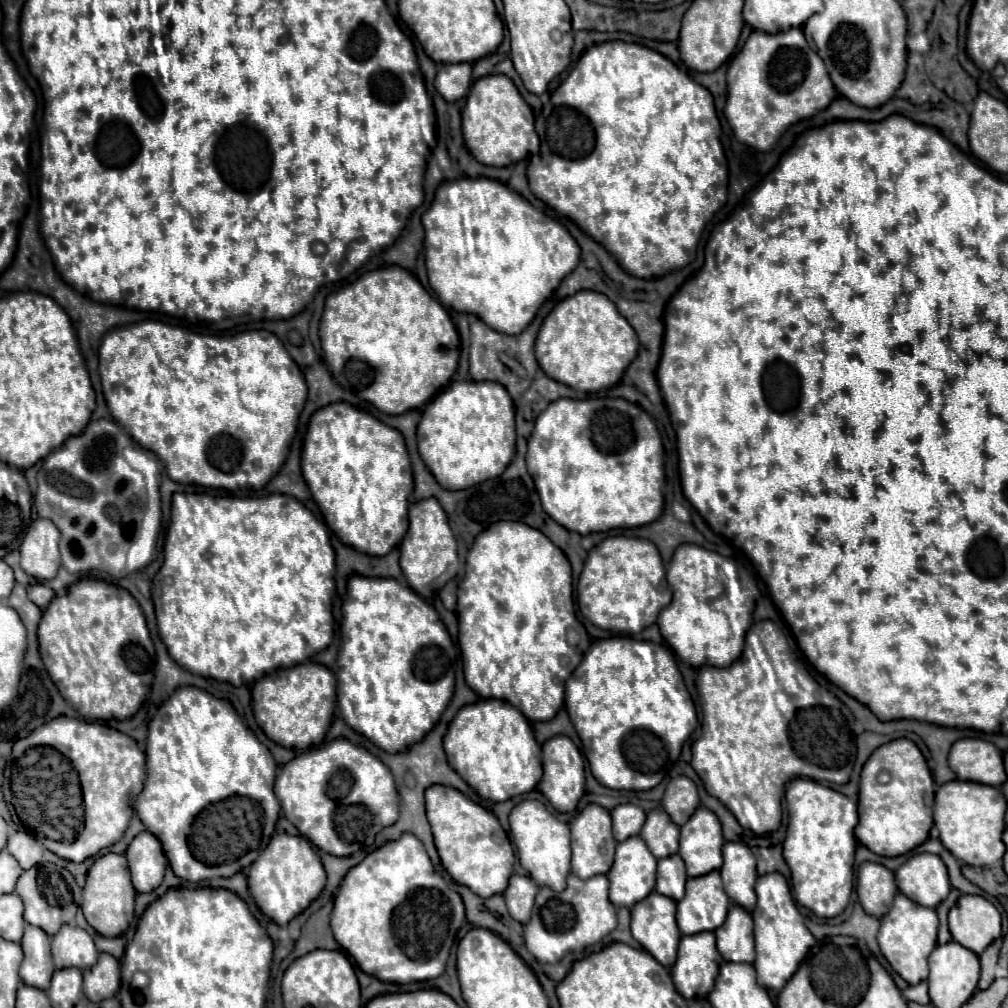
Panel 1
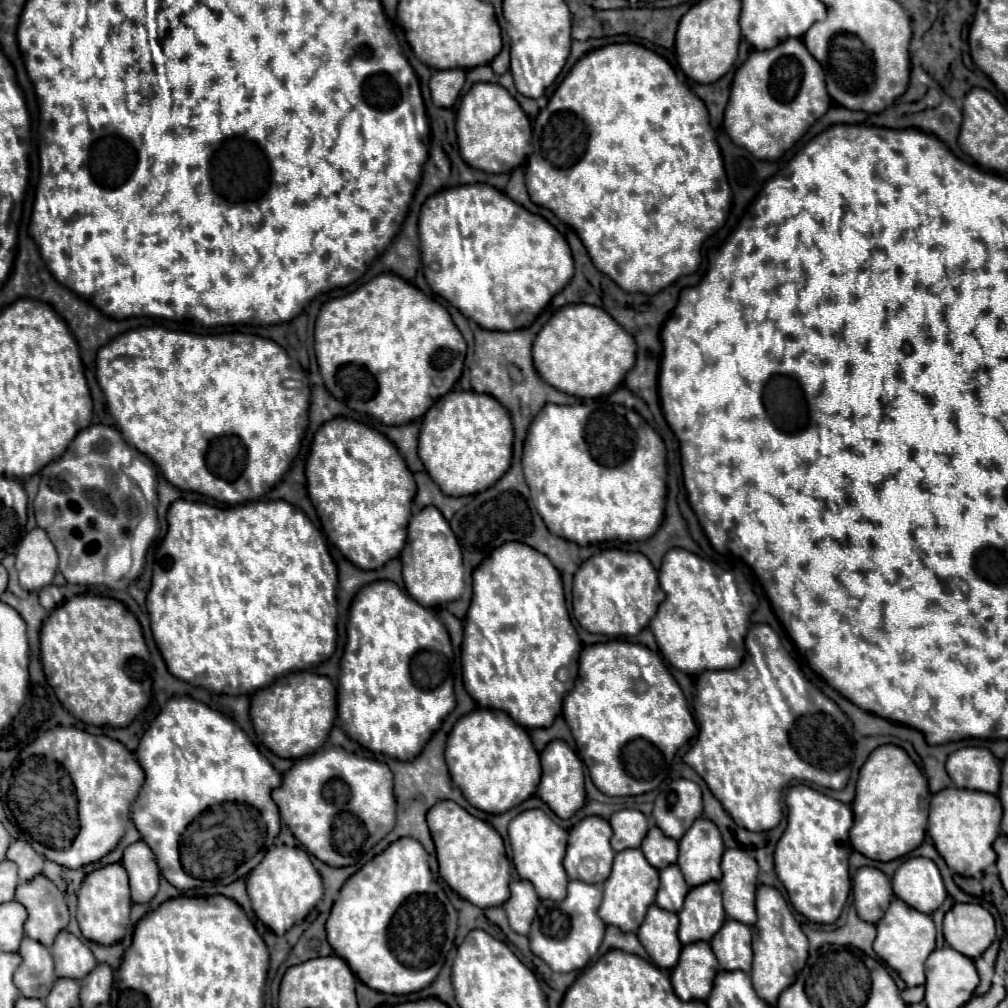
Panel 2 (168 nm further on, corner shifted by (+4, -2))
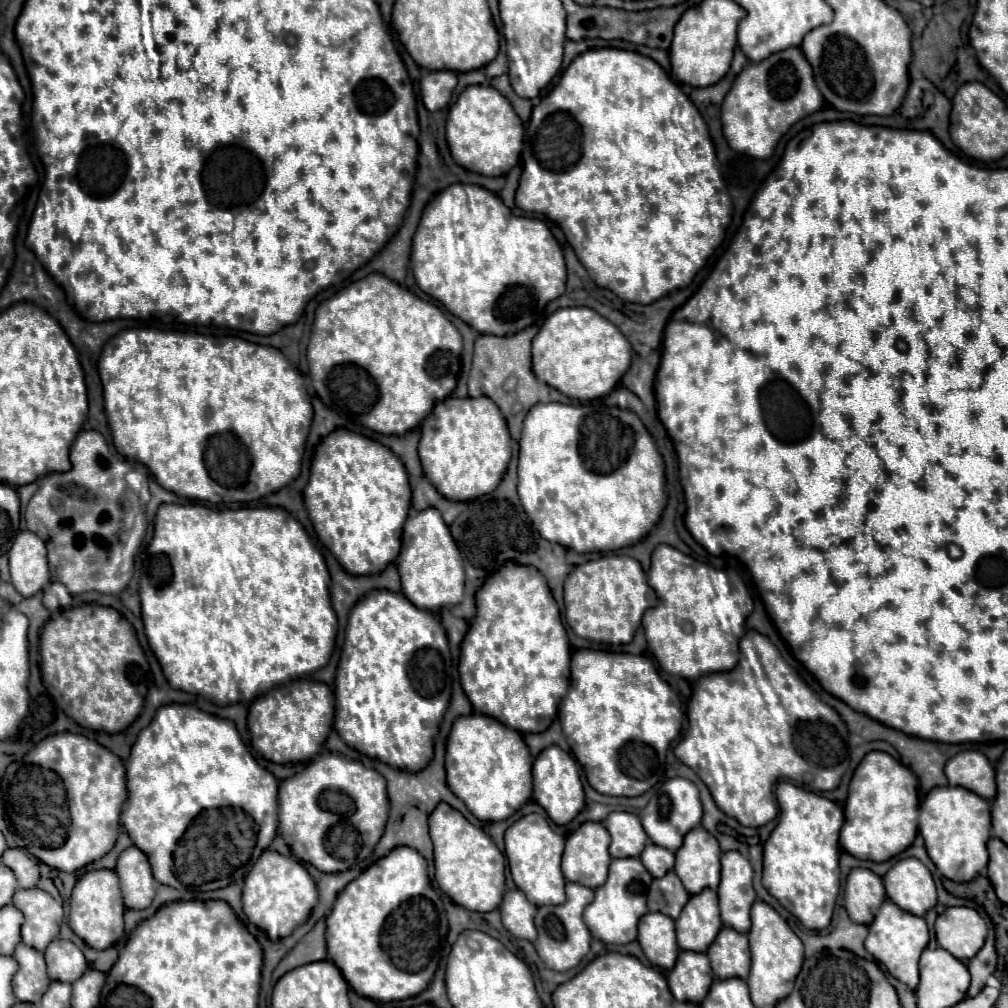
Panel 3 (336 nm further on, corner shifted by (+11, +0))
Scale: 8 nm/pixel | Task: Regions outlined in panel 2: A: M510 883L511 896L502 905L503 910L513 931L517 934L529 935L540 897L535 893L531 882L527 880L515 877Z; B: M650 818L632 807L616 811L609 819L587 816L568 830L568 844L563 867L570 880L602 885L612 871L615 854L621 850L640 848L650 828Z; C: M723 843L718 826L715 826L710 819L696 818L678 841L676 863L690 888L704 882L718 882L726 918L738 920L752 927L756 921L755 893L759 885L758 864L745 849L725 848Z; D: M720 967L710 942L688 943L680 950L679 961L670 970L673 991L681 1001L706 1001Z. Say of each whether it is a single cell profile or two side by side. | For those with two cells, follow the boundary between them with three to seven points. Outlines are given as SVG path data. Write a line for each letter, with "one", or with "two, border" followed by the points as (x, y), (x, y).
A: one
B: two, border (608, 819), (607, 821), (611, 828), (609, 843), (615, 853)
C: two, border (726, 848), (721, 856), (721, 876), (718, 881)
D: one

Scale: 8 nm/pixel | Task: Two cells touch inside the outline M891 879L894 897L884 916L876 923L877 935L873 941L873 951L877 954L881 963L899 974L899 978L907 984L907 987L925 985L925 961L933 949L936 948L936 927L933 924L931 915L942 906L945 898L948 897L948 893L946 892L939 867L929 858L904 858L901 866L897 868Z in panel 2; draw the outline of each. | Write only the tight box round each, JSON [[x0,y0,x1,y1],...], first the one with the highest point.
[[892,858,948,915],[873,897,936,987]]

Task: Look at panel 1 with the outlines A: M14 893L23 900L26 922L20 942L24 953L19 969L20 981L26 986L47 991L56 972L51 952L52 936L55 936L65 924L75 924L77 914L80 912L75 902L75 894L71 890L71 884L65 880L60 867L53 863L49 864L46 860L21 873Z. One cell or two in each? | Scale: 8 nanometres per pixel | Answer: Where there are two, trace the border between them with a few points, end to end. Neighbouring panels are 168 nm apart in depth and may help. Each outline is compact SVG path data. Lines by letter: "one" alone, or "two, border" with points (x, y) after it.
A: two, border (26, 925), (30, 924), (40, 927), (51, 937)

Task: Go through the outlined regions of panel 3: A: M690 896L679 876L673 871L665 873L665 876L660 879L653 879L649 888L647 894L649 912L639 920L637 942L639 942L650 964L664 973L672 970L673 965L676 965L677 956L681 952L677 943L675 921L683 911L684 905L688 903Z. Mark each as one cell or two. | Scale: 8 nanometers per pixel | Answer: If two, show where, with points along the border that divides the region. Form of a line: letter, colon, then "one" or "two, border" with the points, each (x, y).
A: two, border (649, 912), (659, 911), (675, 920)

